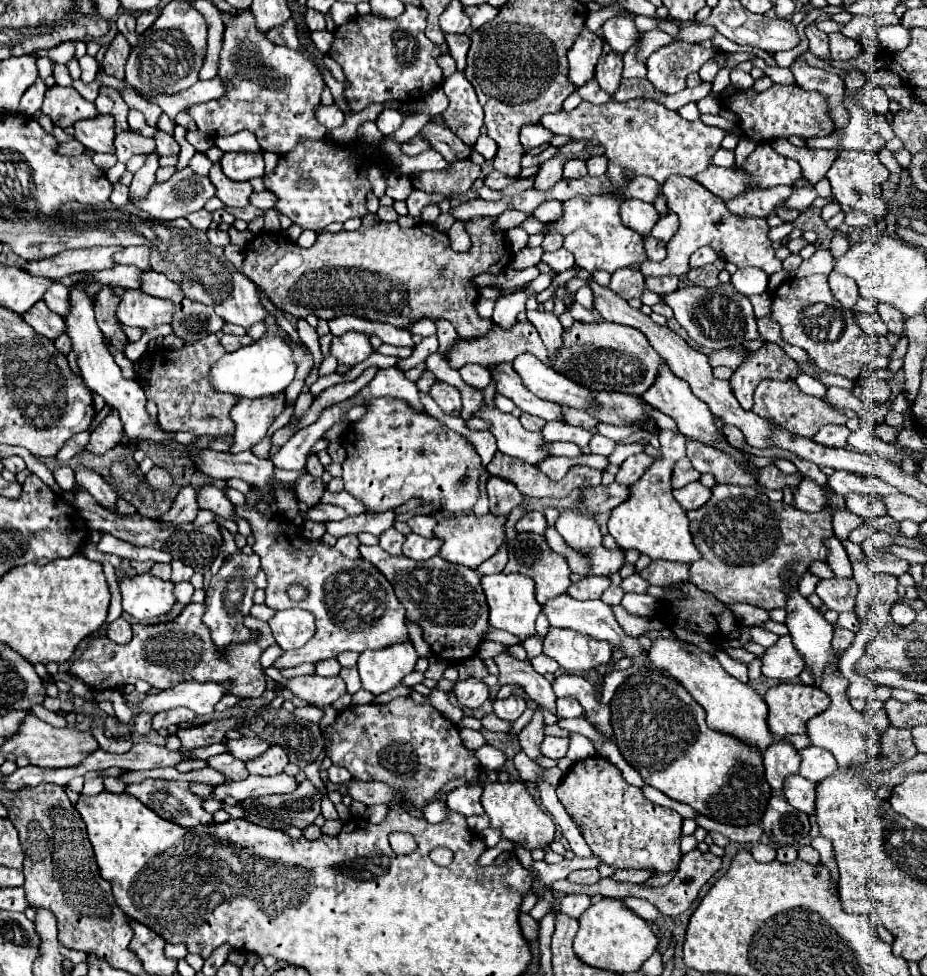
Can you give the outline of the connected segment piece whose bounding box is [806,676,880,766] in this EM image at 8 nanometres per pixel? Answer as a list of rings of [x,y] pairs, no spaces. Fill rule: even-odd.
[[[832,676],[826,680],[826,690],[828,696],[832,696],[832,704],[828,710],[822,714],[814,716],[812,720],[806,722],[806,734],[814,746],[826,748],[834,754],[838,766],[848,766],[848,764],[868,764],[880,756],[880,736],[878,732],[864,720],[862,712],[856,712],[846,696],[846,686],[848,680],[844,676]]]

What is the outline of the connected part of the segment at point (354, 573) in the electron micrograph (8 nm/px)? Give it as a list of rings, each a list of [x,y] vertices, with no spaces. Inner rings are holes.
[[[252,506],[236,508],[236,514],[240,518],[246,518],[252,524],[252,532],[256,534],[256,544],[252,550],[260,556],[262,570],[268,578],[266,606],[278,610],[302,608],[316,616],[314,636],[304,646],[282,652],[282,656],[272,664],[276,670],[282,672],[304,662],[336,658],[346,650],[382,650],[394,644],[406,644],[406,640],[410,640],[408,628],[404,624],[404,606],[394,596],[392,584],[370,562],[362,558],[348,560],[332,546],[300,540],[296,536],[296,524],[286,522],[282,516],[266,518]],[[294,582],[302,584],[308,590],[306,600],[292,602],[286,596],[286,588]]]

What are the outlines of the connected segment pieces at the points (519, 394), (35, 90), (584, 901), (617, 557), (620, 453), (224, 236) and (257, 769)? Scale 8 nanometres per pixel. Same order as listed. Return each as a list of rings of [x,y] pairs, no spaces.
[[[500,362],[490,366],[492,382],[496,384],[496,392],[510,398],[522,412],[540,416],[544,420],[562,420],[562,410],[558,404],[542,400],[534,396],[520,380],[520,376],[514,372],[512,362]]]
[[[38,78],[38,80],[26,90],[26,94],[22,96],[20,106],[18,106],[18,112],[28,114],[28,116],[34,116],[34,112],[38,112],[40,106],[42,106],[44,92],[46,92],[46,84],[44,84],[42,78]]]
[[[566,894],[560,896],[560,912],[572,918],[580,918],[580,914],[590,906],[590,898],[586,894]]]
[[[596,548],[594,552],[588,552],[586,556],[592,558],[592,570],[588,574],[600,574],[600,576],[610,576],[614,572],[618,572],[624,564],[624,552],[622,550],[606,550]]]
[[[642,440],[642,442],[634,442],[634,444],[618,444],[616,450],[608,456],[608,464],[618,464],[618,466],[620,466],[628,456],[642,452],[644,444],[646,444],[646,440]]]
[[[210,228],[208,232],[206,232],[206,236],[208,236],[208,242],[210,244],[214,244],[214,246],[228,246],[230,244],[230,236],[228,236],[228,232],[224,232],[224,230],[218,230],[218,228]]]
[[[272,744],[264,754],[260,754],[254,760],[246,762],[248,774],[258,774],[258,776],[274,776],[284,772],[284,766],[288,764],[288,754],[282,750],[282,746]]]

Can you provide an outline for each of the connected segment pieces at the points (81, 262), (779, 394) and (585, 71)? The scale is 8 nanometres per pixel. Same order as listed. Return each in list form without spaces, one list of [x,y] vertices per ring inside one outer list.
[[[102,246],[84,248],[84,250],[66,250],[46,260],[32,260],[24,266],[24,270],[28,270],[34,276],[60,280],[74,272],[94,272],[94,270],[112,268],[116,264],[114,252],[120,250],[122,248],[102,248]]]
[[[762,380],[758,384],[756,394],[754,394],[754,408],[758,416],[774,420],[776,424],[782,424],[782,428],[788,428],[796,436],[804,438],[814,438],[814,434],[824,426],[824,424],[846,424],[846,416],[828,408],[824,400],[818,400],[814,396],[804,394],[796,382],[774,382],[774,380]]]
[[[588,28],[580,32],[578,40],[568,52],[568,64],[570,64],[568,80],[572,80],[572,84],[582,86],[594,78],[594,68],[602,54],[602,46],[604,42],[598,34],[590,32]]]

